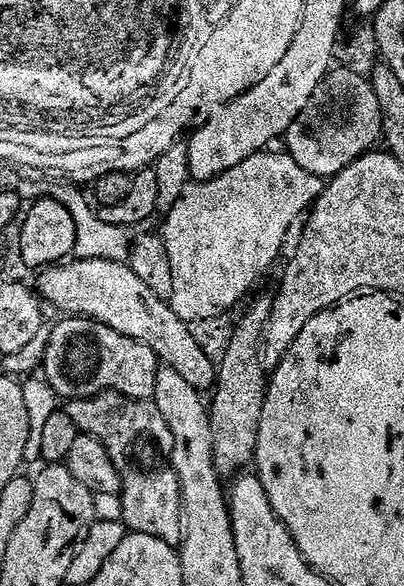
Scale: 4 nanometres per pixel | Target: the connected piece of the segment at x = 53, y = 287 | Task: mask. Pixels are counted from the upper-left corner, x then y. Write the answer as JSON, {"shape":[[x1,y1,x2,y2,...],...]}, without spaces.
{"shape":[[76,259,49,267,41,275,44,276,40,279,38,291,45,304,53,303,58,310,64,311,60,313,68,317,94,319,110,325,123,335,142,341,142,345,150,345,161,364,174,369,174,373,182,373,182,377,186,377,194,389,203,392,215,384,218,378,217,364,208,360,203,345,192,332,195,330,183,323,178,313,174,313,171,302,153,293,127,263]]}

